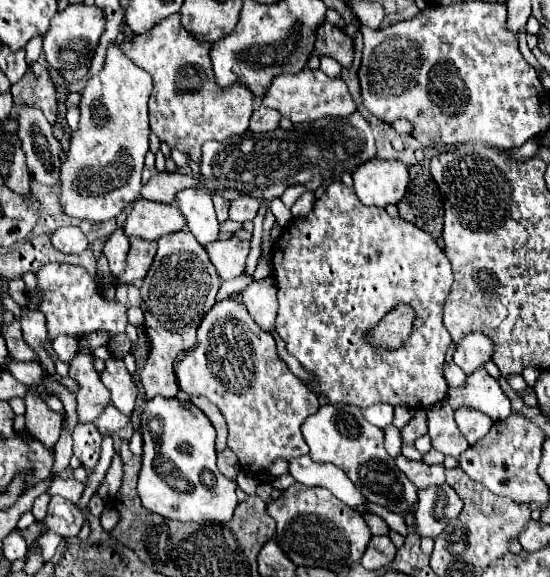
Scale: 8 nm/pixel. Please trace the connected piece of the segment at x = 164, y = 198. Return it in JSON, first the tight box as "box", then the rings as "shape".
{"box":[141,173,201,203],"shape":[[[157,173],[153,175],[141,189],[141,197],[149,201],[159,201],[159,203],[173,203],[175,193],[187,187],[197,187],[201,181],[195,181],[189,175],[181,173]]]}

